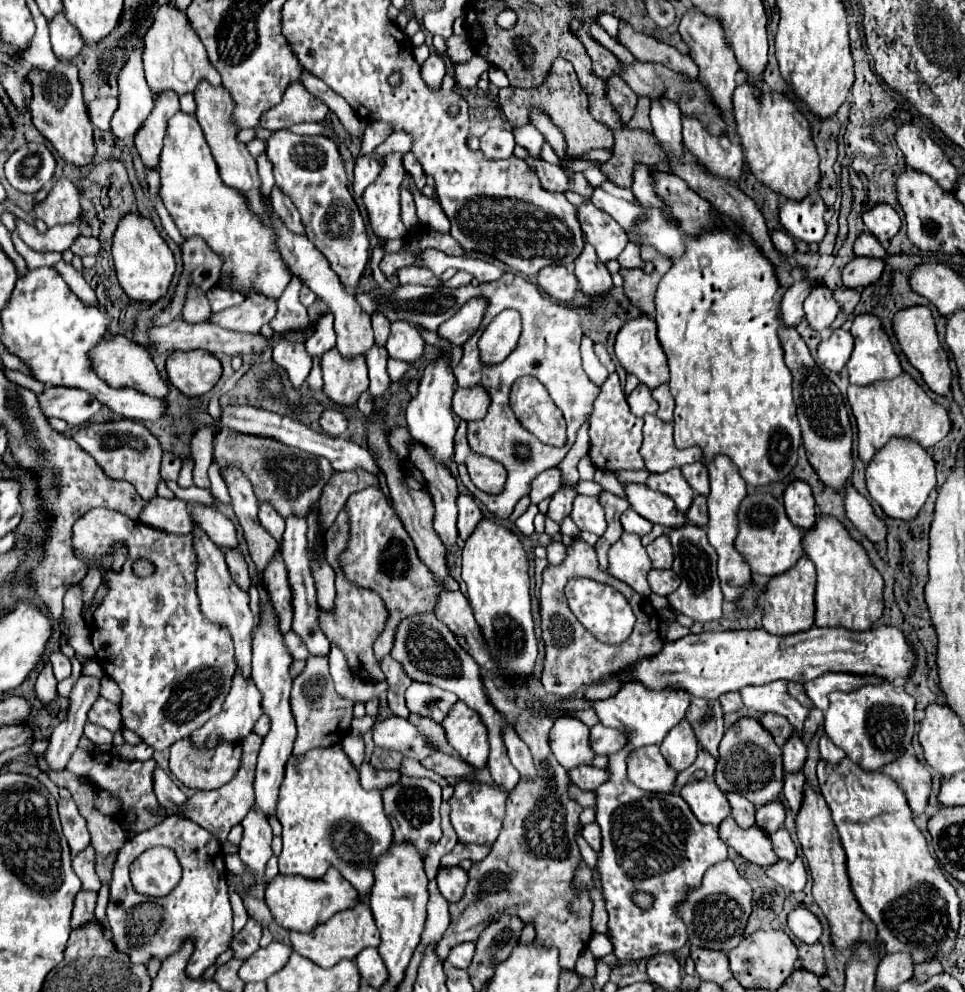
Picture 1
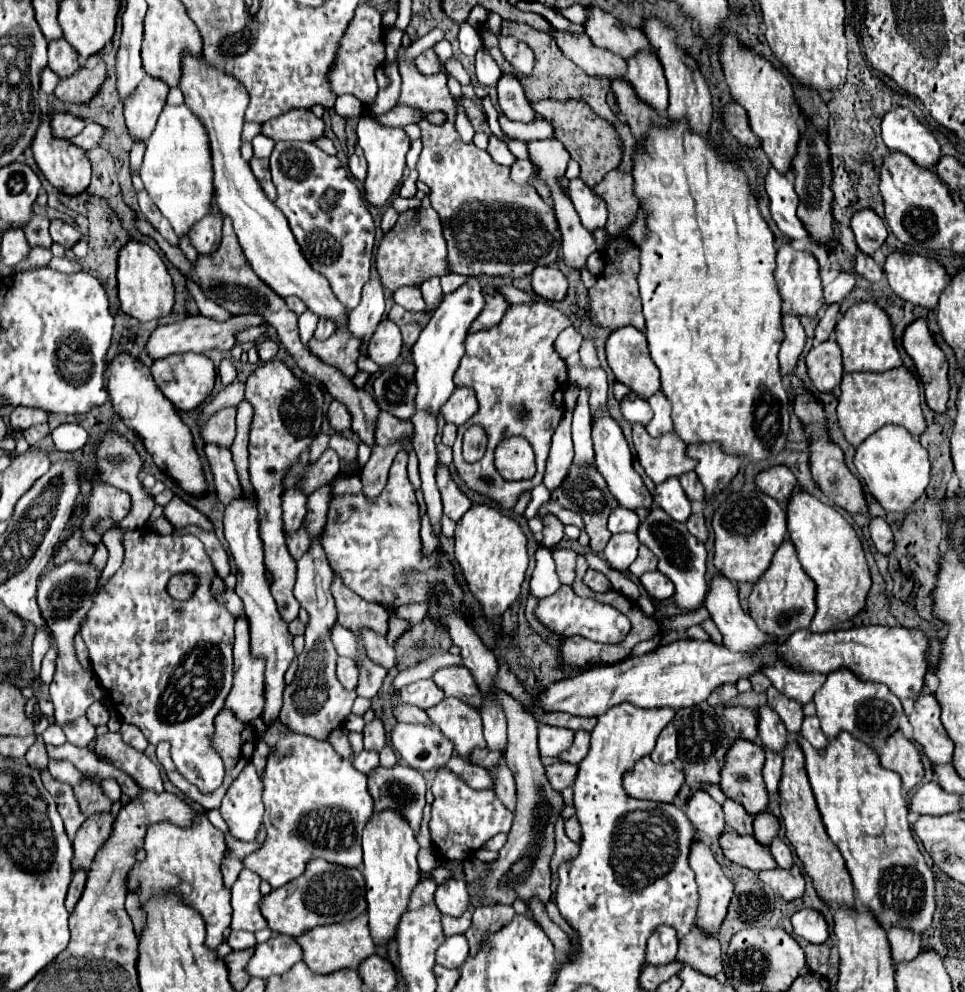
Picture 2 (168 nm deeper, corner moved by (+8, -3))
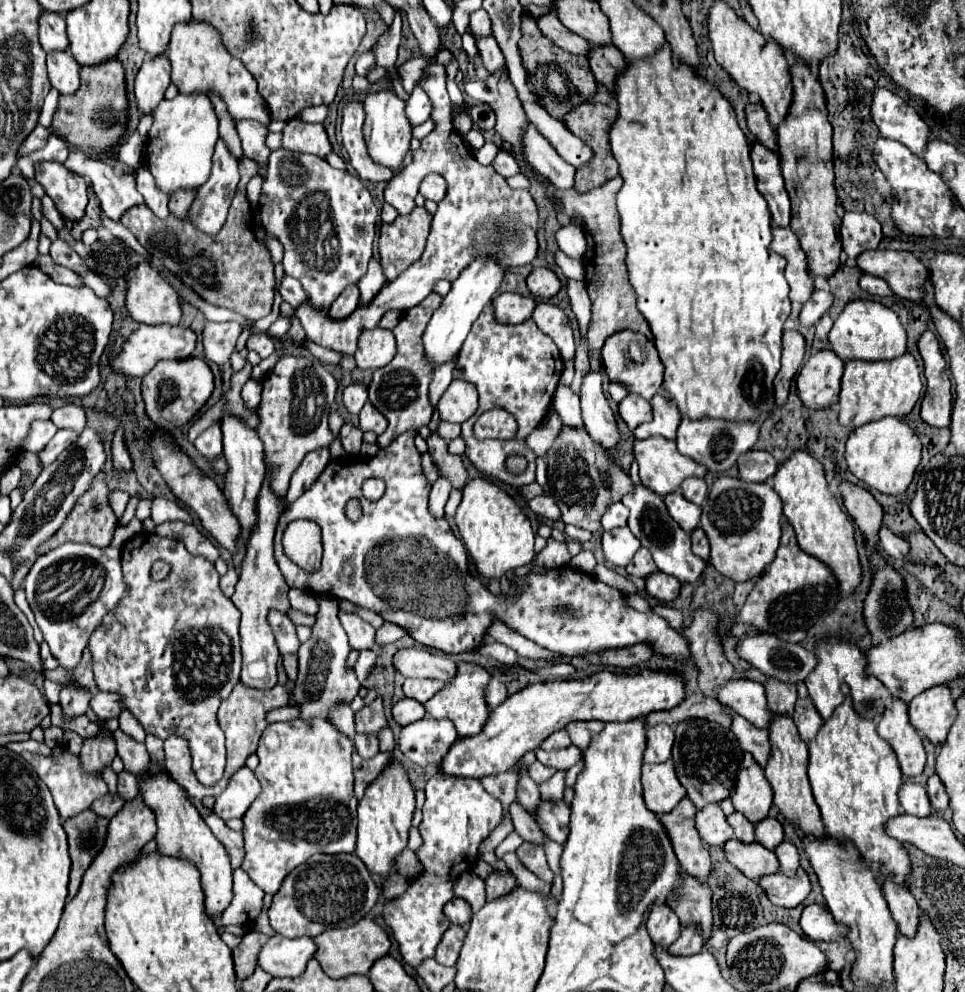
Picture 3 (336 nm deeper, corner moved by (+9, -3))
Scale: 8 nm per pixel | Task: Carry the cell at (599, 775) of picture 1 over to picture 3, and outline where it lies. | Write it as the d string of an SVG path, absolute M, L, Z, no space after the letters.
M535 762L535 764L531 764L529 766L529 776L537 782L537 784L543 784L543 782L547 782L553 774L555 774L557 770L553 770L553 768L547 768L545 764L539 764L539 762Z

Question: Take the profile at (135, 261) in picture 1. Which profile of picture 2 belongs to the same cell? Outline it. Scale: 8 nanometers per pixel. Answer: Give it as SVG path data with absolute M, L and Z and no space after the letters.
M130 240L118 256L118 296L122 310L140 320L150 322L158 320L162 316L168 316L174 306L174 284L168 274L166 264L158 256L156 250L152 250L148 244L140 244Z

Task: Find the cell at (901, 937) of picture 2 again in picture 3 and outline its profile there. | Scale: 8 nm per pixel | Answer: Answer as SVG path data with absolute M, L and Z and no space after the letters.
M887 880L885 888L883 888L883 894L887 898L891 918L895 920L899 932L903 932L903 936L907 936L907 938L915 936L917 926L919 926L921 910L917 906L915 898L911 896L909 888L897 886L897 884L893 884L893 882Z

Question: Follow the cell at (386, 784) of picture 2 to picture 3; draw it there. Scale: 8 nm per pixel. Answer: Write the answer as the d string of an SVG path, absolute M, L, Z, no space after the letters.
M353 750L353 772L355 772L355 796L360 800L367 786L393 762L391 754L379 752L377 756L363 760L359 754Z

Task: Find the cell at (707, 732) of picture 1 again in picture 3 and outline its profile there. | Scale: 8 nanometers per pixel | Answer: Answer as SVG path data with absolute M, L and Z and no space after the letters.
M683 720L675 728L675 772L679 782L687 790L689 800L697 808L729 798L741 762L741 754L743 750L739 746L739 740L735 740L735 734L729 728L723 728L721 724L711 724L709 720Z

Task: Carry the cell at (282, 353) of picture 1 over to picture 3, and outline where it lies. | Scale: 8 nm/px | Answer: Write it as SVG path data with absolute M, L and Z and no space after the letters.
M253 334L253 336L247 340L247 348L249 348L249 350L255 350L261 358L271 356L273 350L275 350L273 340L271 340L267 334Z

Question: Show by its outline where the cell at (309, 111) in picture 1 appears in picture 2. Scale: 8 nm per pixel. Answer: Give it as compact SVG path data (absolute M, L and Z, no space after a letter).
M292 110L284 116L278 116L276 120L270 120L268 124L262 124L262 134L274 142L314 142L316 138L324 136L324 122L310 110Z

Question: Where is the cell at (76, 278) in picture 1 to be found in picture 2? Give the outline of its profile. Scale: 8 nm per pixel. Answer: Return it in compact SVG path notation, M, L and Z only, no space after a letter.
M36 246L36 248L30 250L30 258L26 258L22 264L18 264L16 270L30 270L30 268L34 268L34 266L46 266L46 264L50 262L50 258L52 258L50 248L40 248L40 246Z

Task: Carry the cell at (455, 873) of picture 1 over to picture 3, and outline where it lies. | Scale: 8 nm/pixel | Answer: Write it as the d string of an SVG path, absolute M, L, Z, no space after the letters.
M451 898L443 906L443 912L449 918L449 922L457 926L467 926L471 920L471 906L463 898Z

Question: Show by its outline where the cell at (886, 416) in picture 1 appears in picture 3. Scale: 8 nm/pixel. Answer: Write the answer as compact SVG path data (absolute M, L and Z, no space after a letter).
M911 354L881 362L851 360L845 364L845 372L841 378L839 424L849 430L855 430L885 416L905 418L915 408L919 396L921 396L921 374Z

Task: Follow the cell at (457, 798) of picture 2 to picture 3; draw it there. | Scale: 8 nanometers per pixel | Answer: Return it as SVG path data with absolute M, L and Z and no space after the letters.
M439 772L425 786L425 806L423 822L419 832L423 836L423 846L417 850L417 856L425 868L421 878L415 878L407 892L385 904L383 918L385 924L393 930L395 940L399 942L399 952L407 964L417 968L423 960L435 956L435 948L449 928L449 920L443 914L443 904L453 898L453 880L471 868L469 858L477 858L479 844L503 822L503 806L491 794L487 794L479 780L447 780Z

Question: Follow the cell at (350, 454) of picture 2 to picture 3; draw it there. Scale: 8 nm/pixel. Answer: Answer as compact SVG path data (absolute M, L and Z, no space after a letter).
M343 424L341 432L339 432L339 440L341 440L341 444L343 444L343 448L345 448L347 454L359 454L361 444L363 444L361 436L363 436L363 432L357 426Z

